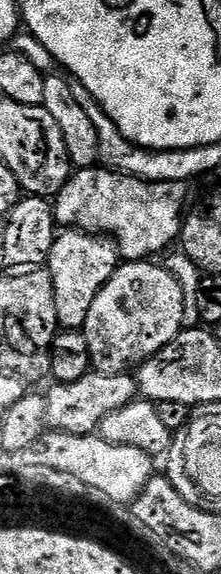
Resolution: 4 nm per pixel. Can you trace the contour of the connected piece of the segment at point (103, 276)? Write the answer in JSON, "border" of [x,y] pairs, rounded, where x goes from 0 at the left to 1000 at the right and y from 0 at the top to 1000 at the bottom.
{"border":[[[353,397],[303,399],[317,401],[303,408],[267,406],[249,413],[217,458],[226,486],[244,497],[253,551],[285,577],[367,577],[385,570],[416,523],[434,523],[462,498],[516,479],[543,456],[543,437],[511,420],[421,406],[367,408],[335,399]]]}

